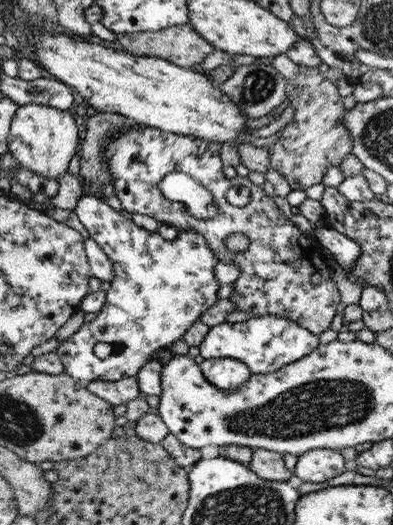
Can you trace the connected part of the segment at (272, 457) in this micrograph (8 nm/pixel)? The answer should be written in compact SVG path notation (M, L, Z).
M253 449L247 467L257 477L267 481L286 482L291 475L283 465L282 455L266 449Z

